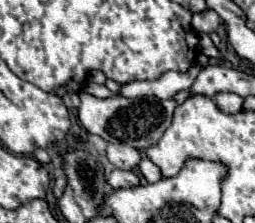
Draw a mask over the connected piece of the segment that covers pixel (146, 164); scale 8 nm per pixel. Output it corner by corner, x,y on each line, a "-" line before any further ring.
143,155
143,159
141,159
141,163
139,163
139,171
143,173
143,177
149,181
149,183
157,183
163,175
161,175
161,171
159,171
159,167
149,159
149,157
145,157

